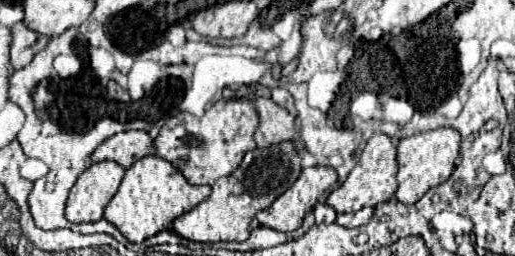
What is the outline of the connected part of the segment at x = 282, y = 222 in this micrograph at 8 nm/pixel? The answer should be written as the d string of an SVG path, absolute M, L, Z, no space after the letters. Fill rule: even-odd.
M333 167L303 169L299 179L285 191L269 209L257 213L257 221L275 231L295 231L301 227L305 215L315 207L319 197L337 183Z

